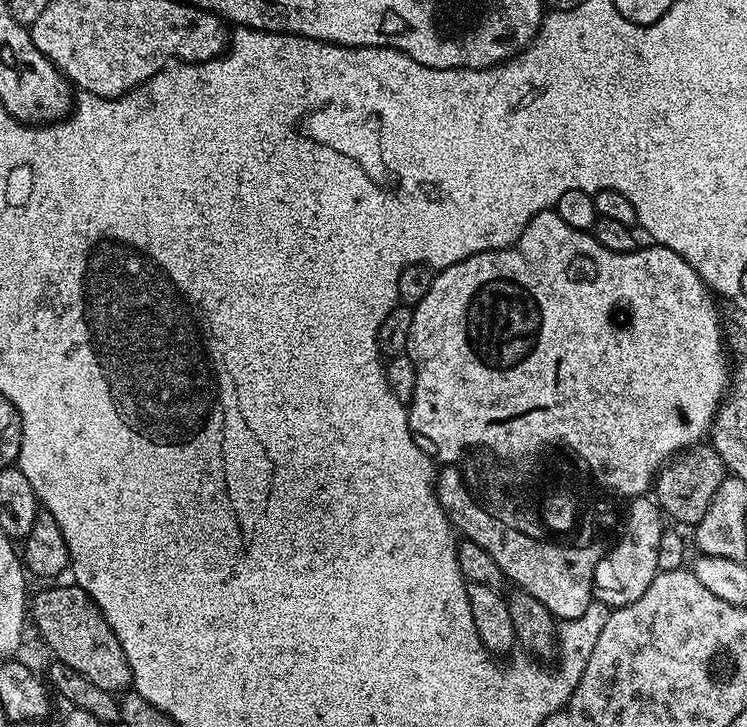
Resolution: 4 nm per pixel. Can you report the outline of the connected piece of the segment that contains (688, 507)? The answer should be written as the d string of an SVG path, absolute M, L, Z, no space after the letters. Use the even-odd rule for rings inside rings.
M701 442L694 448L686 448L672 457L656 474L654 496L665 517L677 525L694 526L706 514L718 486L722 486L726 469L722 458L713 450L711 443Z

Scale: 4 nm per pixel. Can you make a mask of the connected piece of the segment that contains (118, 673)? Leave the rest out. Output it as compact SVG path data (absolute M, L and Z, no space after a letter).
M75 582L67 583L61 588L44 588L37 596L35 593L31 597L31 623L32 620L36 623L37 634L44 639L45 646L53 652L51 655L55 659L60 660L66 666L71 666L73 670L78 670L78 674L83 674L85 678L90 678L90 682L94 682L94 686L98 686L103 692L123 693L131 685L132 675L130 674L130 662L126 662L126 654L122 650L114 630L110 630L102 610L90 598L90 594L86 594L86 590L79 588Z

